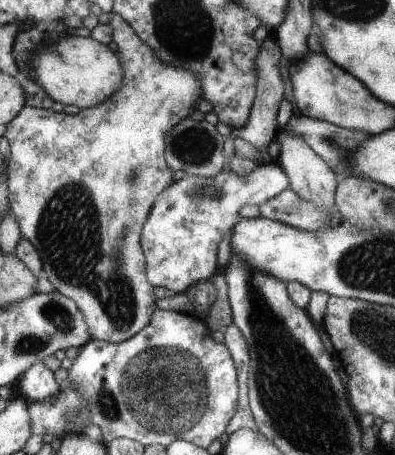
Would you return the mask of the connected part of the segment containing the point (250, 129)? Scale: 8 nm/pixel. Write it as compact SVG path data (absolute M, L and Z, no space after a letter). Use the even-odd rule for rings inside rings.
M273 35L261 42L259 58L259 82L257 83L254 105L251 107L249 118L242 126L234 128L229 139L242 138L257 150L266 152L270 143L276 141L280 127L277 124L277 113L280 102L284 99L284 85L280 75L279 65L283 61L281 51Z

